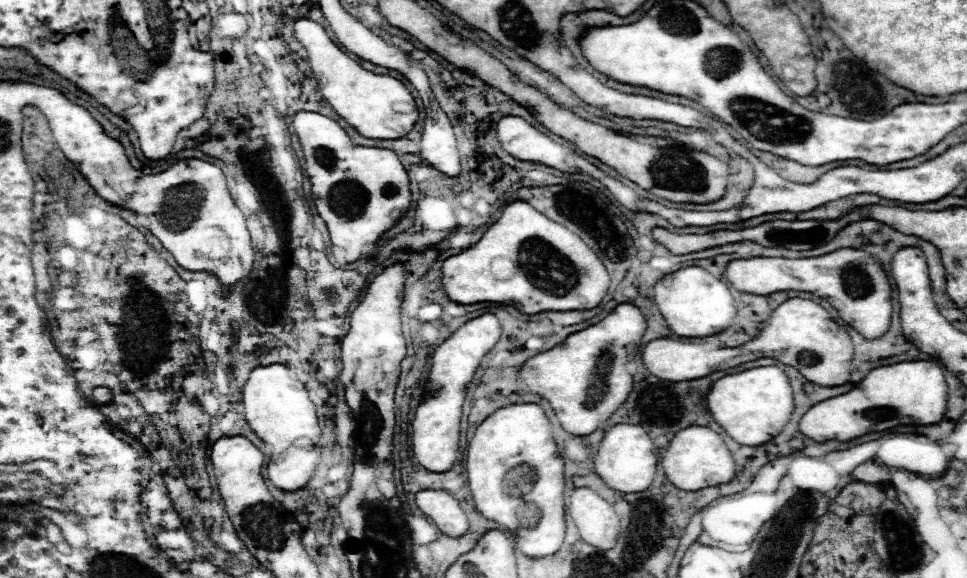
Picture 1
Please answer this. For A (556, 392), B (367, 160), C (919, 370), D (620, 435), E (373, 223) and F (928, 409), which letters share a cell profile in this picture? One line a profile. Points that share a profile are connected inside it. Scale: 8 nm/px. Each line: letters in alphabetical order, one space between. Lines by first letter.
A
B E
C F
D

